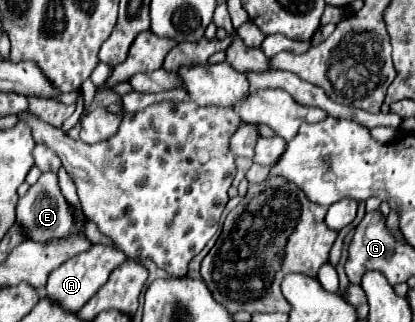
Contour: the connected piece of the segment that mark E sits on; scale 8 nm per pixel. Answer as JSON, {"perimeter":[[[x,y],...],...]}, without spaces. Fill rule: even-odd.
{"perimeter":[[[42,173],[42,179],[28,189],[28,193],[18,201],[16,207],[16,221],[26,227],[26,233],[34,241],[48,241],[48,239],[60,239],[72,231],[72,217],[66,205],[64,195],[58,187],[56,173]]]}

